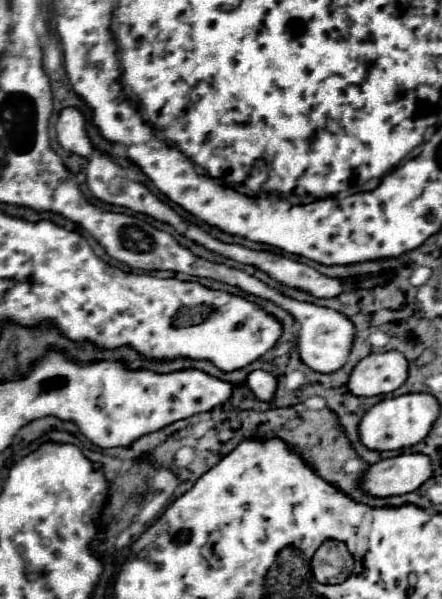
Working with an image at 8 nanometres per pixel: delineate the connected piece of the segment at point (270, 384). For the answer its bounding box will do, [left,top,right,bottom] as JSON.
[244,369,276,401]

